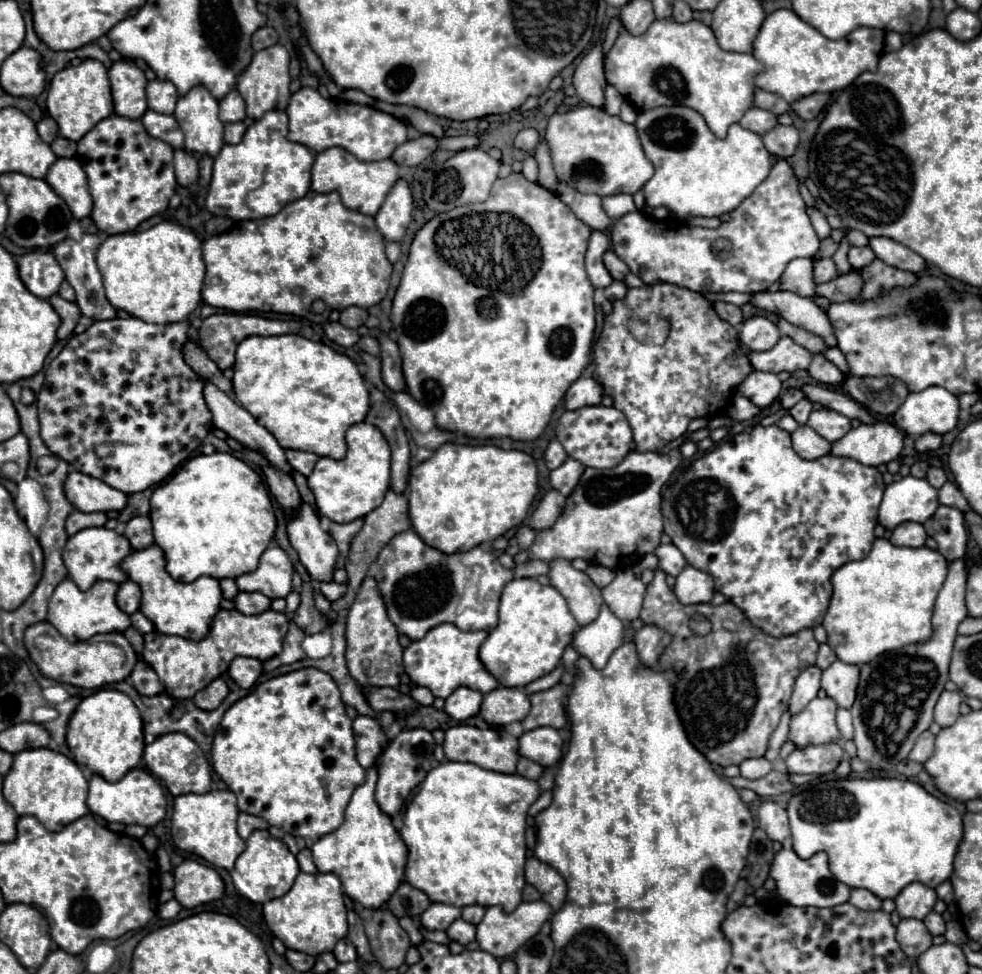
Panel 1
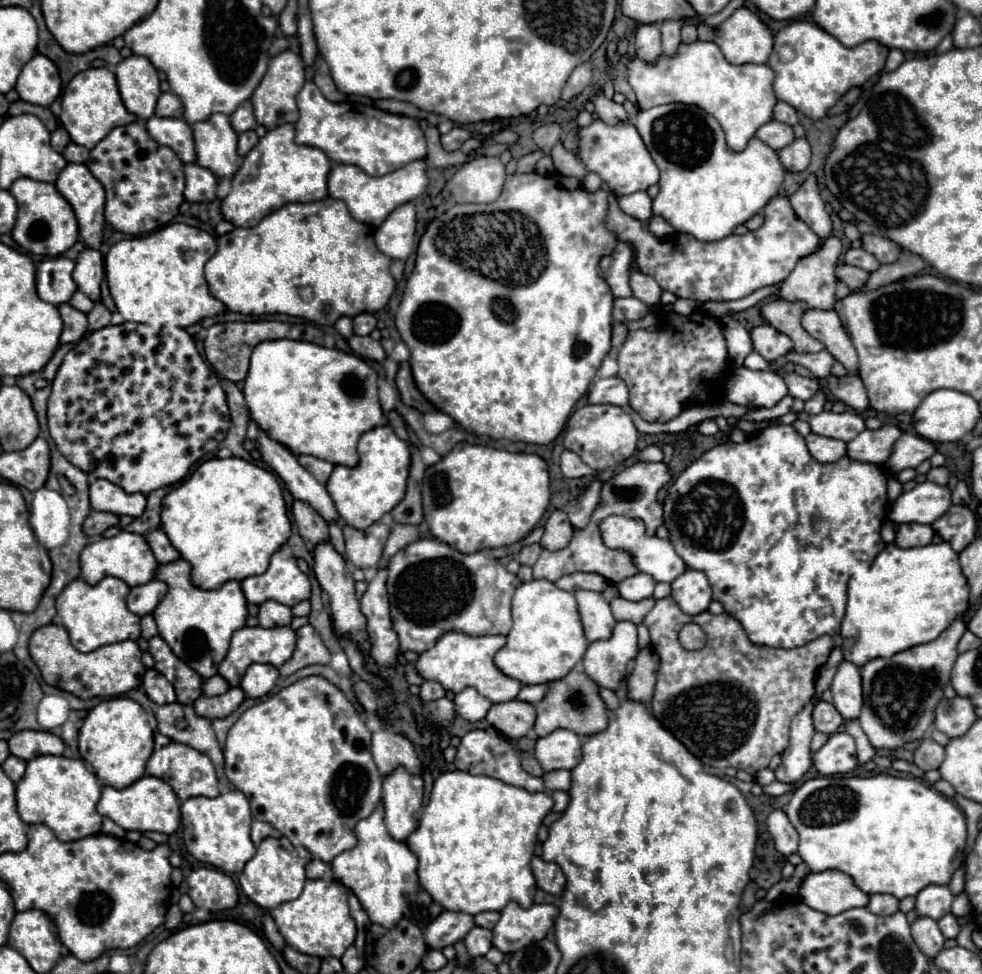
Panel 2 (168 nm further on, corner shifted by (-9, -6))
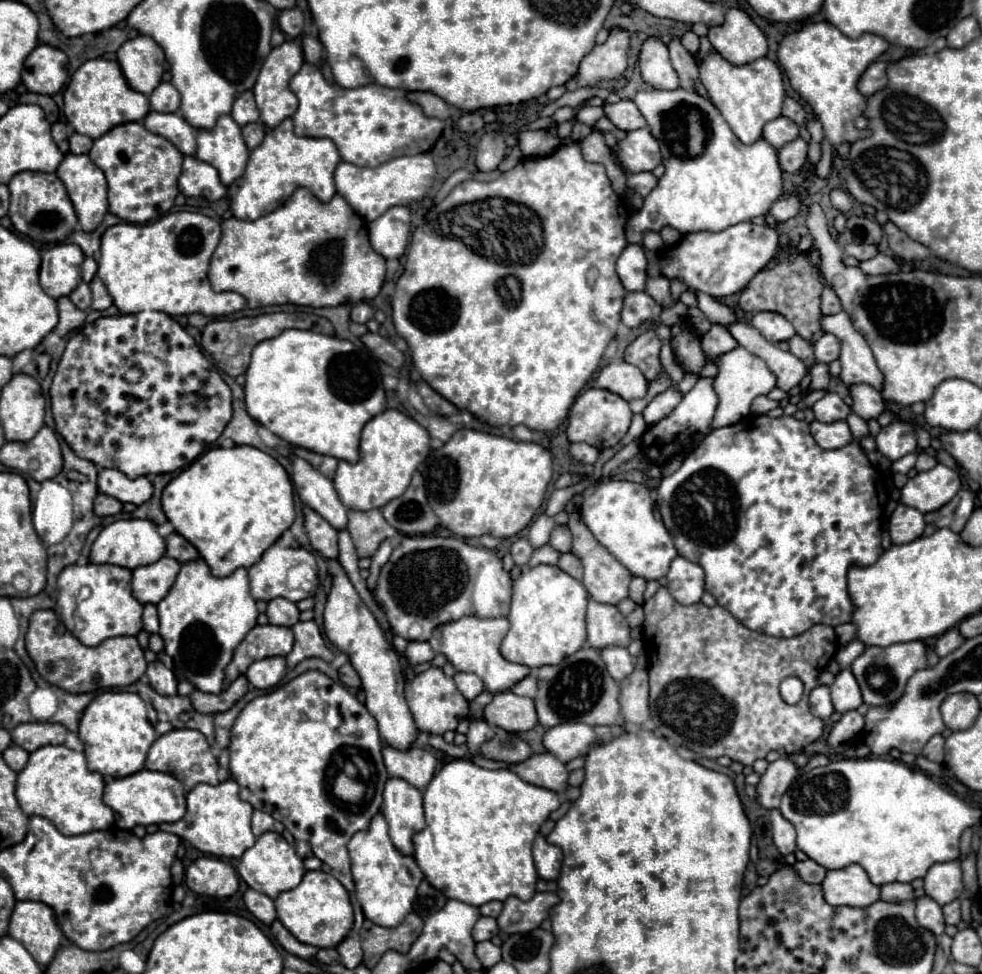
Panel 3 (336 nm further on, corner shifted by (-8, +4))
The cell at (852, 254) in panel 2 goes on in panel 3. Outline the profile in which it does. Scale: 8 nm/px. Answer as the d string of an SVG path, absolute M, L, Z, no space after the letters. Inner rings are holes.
M851 243L851 245L845 245L845 255L851 255L859 261L867 261L867 259L873 259L877 255L877 247L875 245L857 245L857 243Z

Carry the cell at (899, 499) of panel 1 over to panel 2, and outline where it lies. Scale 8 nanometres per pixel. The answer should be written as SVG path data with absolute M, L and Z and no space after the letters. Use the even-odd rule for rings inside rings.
M932 481L918 483L914 489L902 493L890 507L890 519L902 523L934 523L952 505L950 489L934 485Z

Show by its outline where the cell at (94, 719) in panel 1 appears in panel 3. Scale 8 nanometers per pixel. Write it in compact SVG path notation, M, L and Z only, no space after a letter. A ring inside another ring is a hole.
M105 691L97 695L83 711L79 723L79 739L85 747L87 767L107 777L127 777L141 771L149 747L157 739L154 729L156 723L156 711L137 693Z

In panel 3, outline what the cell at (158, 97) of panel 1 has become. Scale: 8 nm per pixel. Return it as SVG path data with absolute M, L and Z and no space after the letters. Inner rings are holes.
M159 83L157 89L149 95L149 103L153 111L161 113L177 113L181 105L181 95L171 83Z

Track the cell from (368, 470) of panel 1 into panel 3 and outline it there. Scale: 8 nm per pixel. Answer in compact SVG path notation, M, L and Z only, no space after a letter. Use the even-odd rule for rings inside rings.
M387 409L363 427L359 451L359 463L339 461L333 483L345 507L369 511L375 507L383 507L385 503L405 493L413 473L419 469L419 465L425 461L429 453L429 433L401 411Z

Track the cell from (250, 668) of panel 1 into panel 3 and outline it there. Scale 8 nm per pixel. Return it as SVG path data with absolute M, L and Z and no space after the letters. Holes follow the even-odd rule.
M267 657L255 661L245 675L253 687L273 689L285 677L285 657Z

